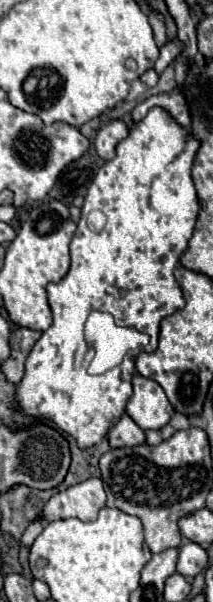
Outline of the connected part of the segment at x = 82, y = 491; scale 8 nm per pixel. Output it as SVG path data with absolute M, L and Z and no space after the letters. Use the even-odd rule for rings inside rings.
M89 478L81 484L75 484L67 488L65 492L55 494L43 508L43 518L39 522L33 522L23 538L21 544L31 546L37 534L43 530L43 526L57 518L79 518L83 522L91 522L97 518L99 510L105 506L105 490L101 478Z

